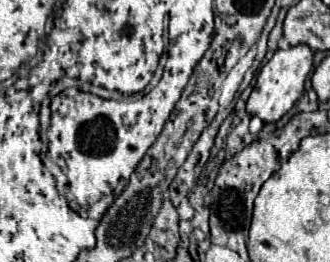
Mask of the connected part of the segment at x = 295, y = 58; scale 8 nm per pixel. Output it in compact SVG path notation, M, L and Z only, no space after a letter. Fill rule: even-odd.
M305 44L291 46L287 50L277 50L273 58L261 68L257 74L257 84L247 100L247 112L251 116L259 116L265 122L277 122L283 114L287 114L297 98L303 94L305 80L313 70L313 50Z

